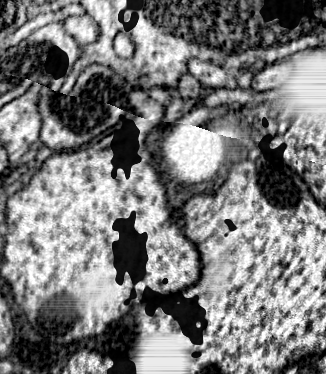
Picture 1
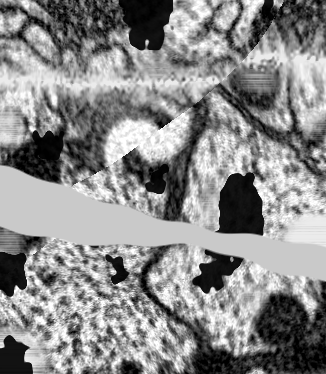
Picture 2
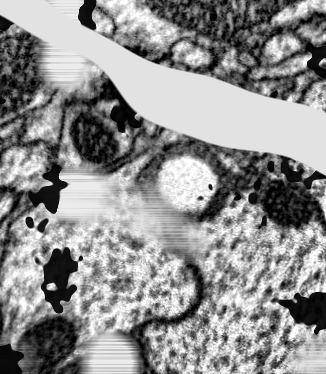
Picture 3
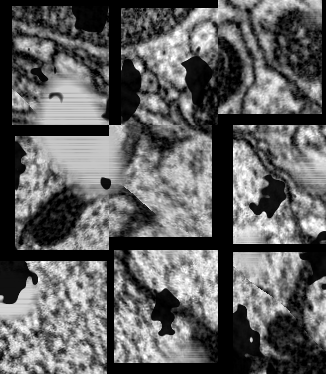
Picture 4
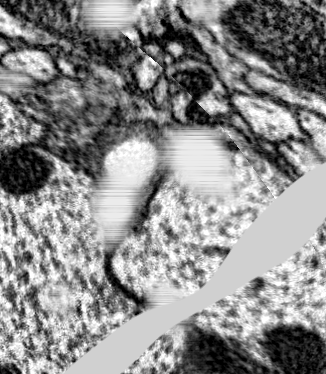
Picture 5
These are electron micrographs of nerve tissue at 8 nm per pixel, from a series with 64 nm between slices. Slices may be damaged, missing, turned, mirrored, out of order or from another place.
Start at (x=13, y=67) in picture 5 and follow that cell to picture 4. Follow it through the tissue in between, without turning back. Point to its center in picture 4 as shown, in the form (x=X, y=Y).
(x=66, y=65)

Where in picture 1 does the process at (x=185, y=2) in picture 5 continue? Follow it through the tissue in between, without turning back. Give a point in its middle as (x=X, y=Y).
(x=83, y=27)

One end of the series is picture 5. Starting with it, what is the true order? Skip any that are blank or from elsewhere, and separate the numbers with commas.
5, 3, 2, 1, 4

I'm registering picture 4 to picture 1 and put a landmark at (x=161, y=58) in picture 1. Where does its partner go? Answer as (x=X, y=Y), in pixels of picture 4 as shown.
(x=170, y=55)

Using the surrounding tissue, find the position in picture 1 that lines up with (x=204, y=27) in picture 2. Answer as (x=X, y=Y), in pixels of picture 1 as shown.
(x=115, y=36)

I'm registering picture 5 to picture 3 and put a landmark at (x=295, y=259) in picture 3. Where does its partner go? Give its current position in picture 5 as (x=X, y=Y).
(x=18, y=234)

